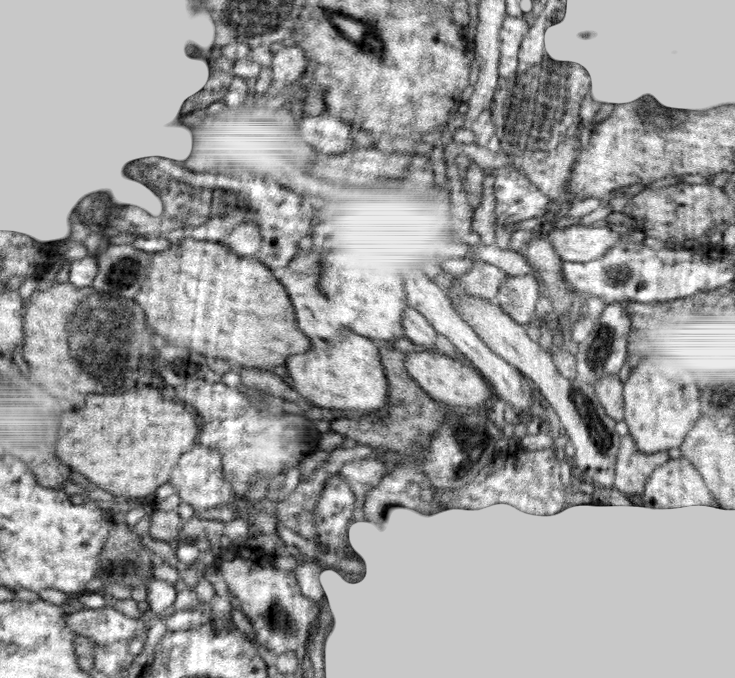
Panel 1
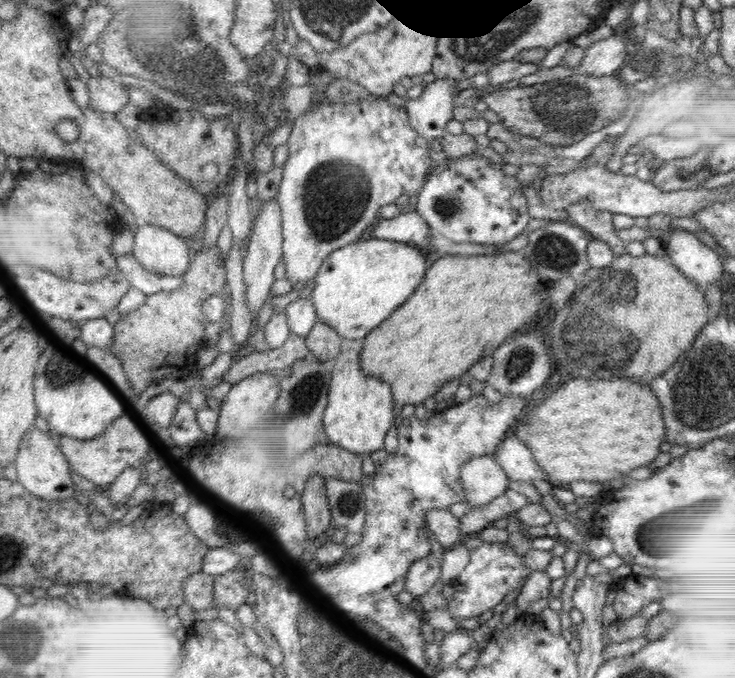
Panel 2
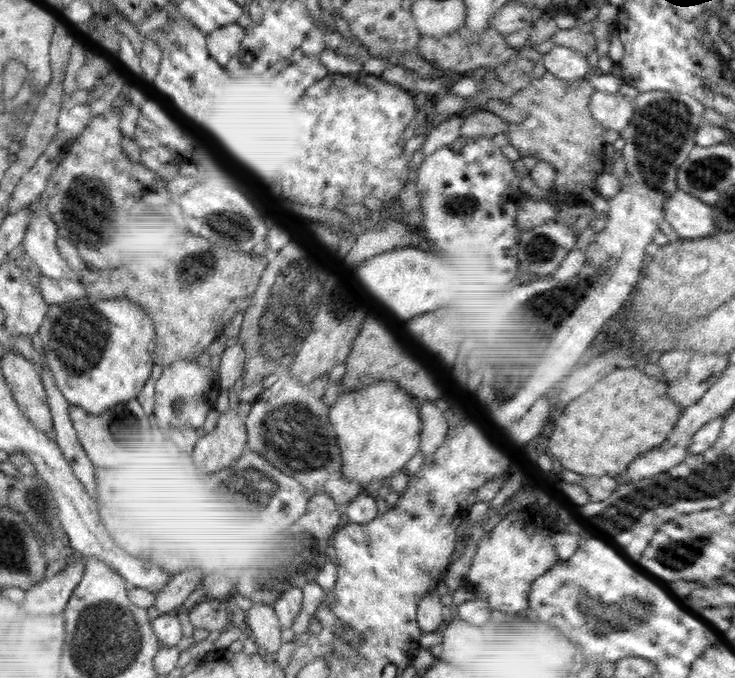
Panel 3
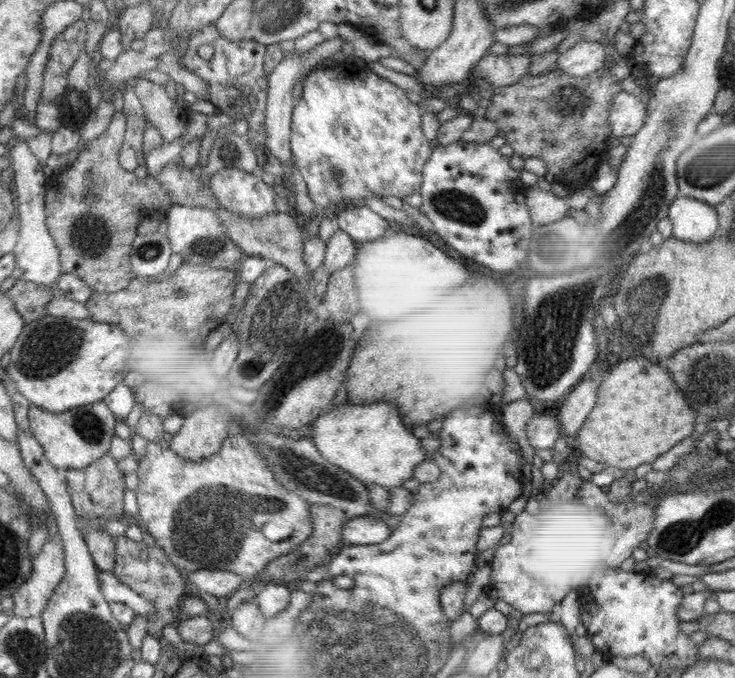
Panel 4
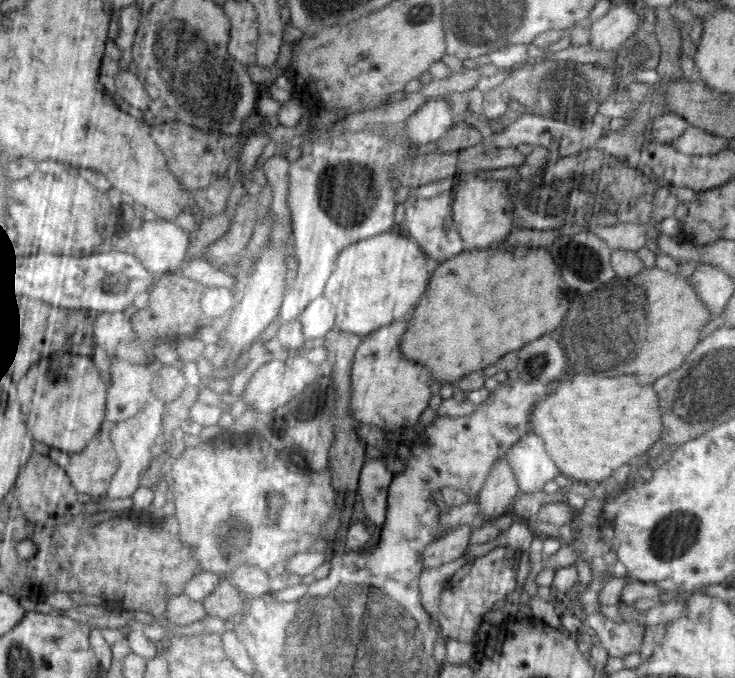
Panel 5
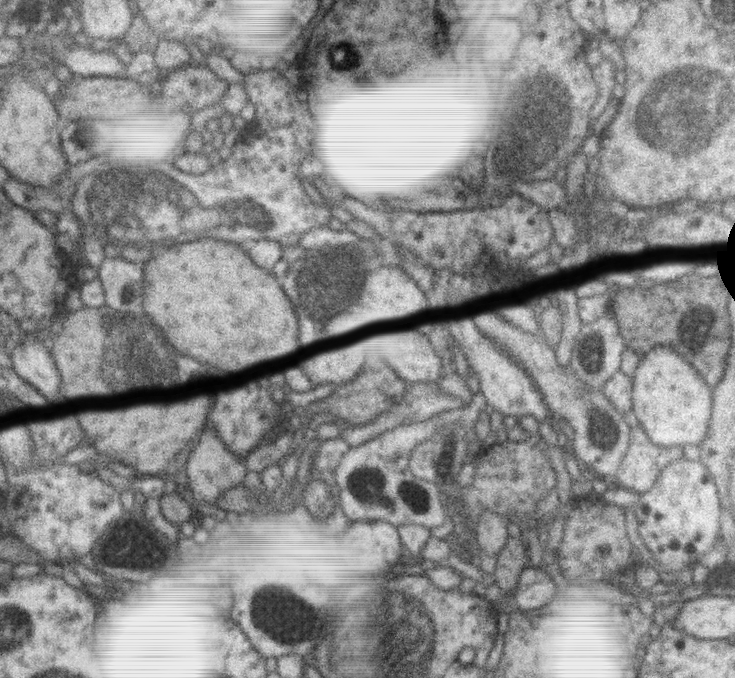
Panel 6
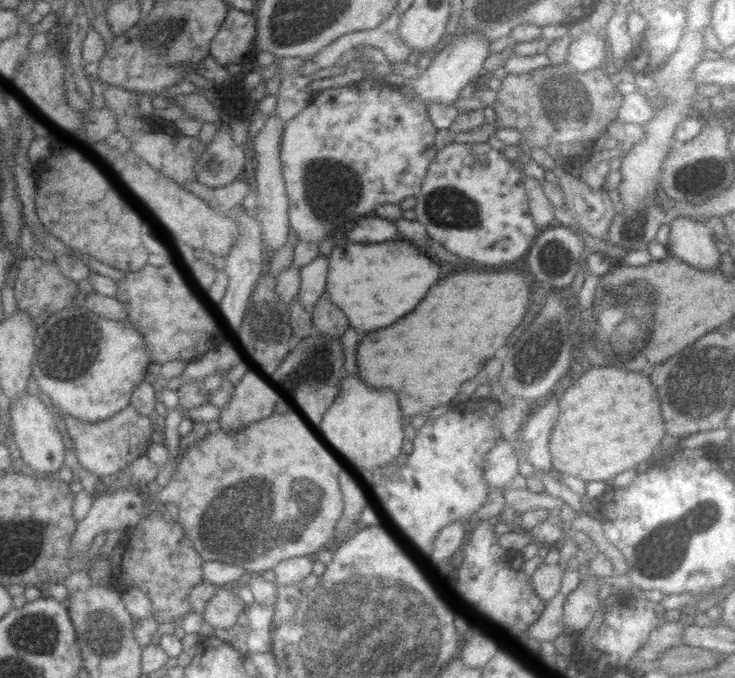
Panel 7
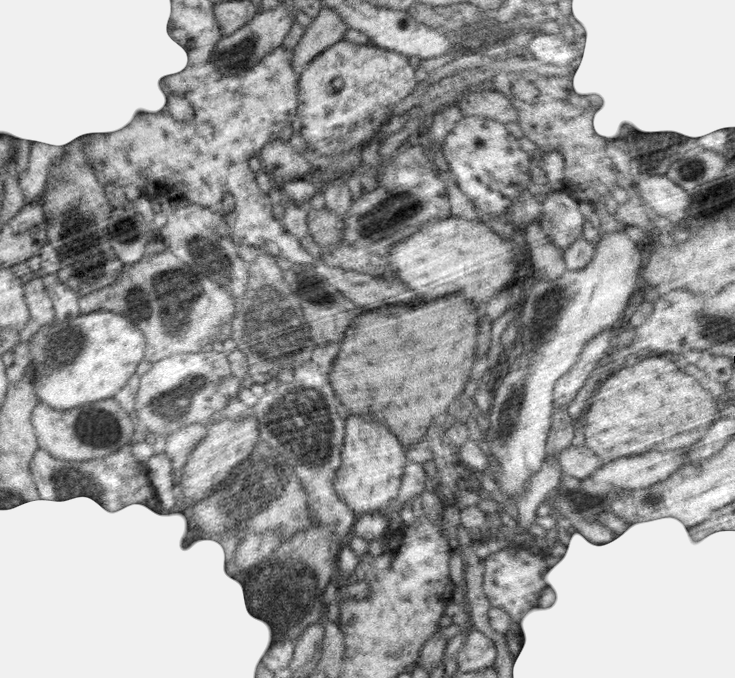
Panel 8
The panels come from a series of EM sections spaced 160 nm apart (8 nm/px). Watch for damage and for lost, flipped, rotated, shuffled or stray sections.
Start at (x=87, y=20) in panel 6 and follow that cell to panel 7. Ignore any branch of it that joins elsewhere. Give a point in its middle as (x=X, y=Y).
(x=587, y=53)

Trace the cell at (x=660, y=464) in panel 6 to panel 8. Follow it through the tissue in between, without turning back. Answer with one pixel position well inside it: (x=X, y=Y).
(x=91, y=431)

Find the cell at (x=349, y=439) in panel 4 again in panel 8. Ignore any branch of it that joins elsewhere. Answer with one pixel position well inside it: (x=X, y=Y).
(x=372, y=460)

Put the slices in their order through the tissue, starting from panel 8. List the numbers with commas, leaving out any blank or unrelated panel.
8, 3, 4, 7, 2, 5, 1, 6

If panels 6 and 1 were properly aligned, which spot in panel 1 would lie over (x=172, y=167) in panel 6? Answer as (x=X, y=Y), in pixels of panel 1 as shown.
(x=166, y=164)

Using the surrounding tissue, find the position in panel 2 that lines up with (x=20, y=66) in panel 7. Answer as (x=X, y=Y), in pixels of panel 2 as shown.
(x=0, y=51)

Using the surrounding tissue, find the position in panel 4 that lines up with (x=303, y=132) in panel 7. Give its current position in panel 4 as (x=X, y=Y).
(x=305, y=122)

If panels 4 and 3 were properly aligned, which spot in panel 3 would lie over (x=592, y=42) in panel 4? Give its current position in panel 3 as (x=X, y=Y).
(x=585, y=46)

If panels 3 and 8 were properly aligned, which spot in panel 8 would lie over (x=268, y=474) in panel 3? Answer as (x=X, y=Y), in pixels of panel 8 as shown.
(x=289, y=463)

